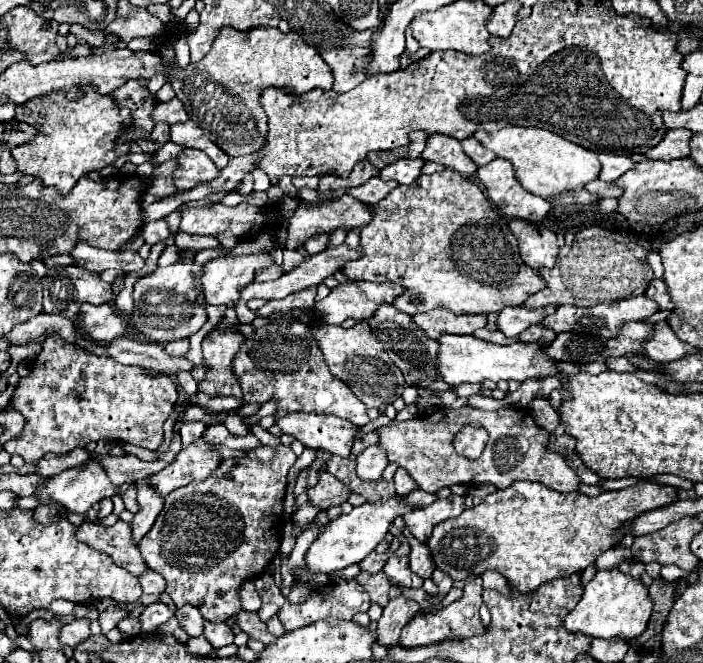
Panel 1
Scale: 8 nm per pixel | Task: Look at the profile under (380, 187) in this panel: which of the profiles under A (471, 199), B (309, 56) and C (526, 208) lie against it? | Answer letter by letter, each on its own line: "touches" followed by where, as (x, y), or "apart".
A: touches (385, 196)
B: apart
C: apart

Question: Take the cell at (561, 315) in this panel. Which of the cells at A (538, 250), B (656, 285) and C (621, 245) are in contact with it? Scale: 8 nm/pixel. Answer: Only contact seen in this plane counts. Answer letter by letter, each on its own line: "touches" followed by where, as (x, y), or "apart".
A: apart
B: touches (653, 301)
C: touches (599, 302)

